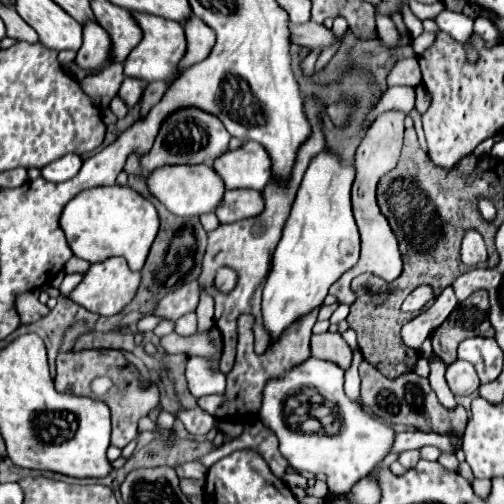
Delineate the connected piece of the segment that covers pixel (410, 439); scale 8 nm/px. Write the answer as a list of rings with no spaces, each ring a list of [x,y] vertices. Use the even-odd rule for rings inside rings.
[[[406,430],[406,432],[397,433],[394,440],[394,450],[391,453],[401,453],[402,450],[420,450],[422,446],[436,446],[442,452],[454,452],[450,446],[448,436],[436,434],[436,432],[424,432],[424,430]]]

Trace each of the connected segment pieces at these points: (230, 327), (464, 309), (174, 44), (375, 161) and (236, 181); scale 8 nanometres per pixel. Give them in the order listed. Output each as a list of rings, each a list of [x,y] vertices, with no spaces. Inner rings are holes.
[[[306,98],[304,102],[304,108],[306,108],[306,116],[312,124],[312,136],[308,138],[308,142],[304,142],[304,146],[300,148],[298,152],[298,160],[296,160],[296,166],[292,170],[292,176],[290,180],[286,182],[286,188],[280,188],[280,182],[272,182],[264,188],[264,200],[266,200],[266,208],[262,214],[258,216],[252,216],[252,218],[246,218],[246,220],[240,220],[240,222],[232,222],[232,224],[220,224],[216,230],[208,232],[208,248],[206,248],[206,254],[204,254],[204,268],[202,268],[202,274],[198,278],[198,282],[202,286],[206,286],[208,294],[212,294],[214,302],[216,302],[216,314],[214,314],[214,324],[216,328],[222,332],[222,340],[224,340],[224,354],[220,358],[220,370],[224,374],[228,374],[234,366],[234,358],[236,358],[236,344],[238,344],[238,316],[240,314],[252,314],[254,316],[254,326],[252,326],[252,332],[254,336],[258,336],[258,348],[266,348],[266,340],[268,340],[268,334],[266,330],[256,324],[256,320],[260,320],[260,302],[262,302],[262,288],[264,288],[264,280],[270,272],[270,260],[272,260],[272,252],[278,244],[278,240],[282,238],[282,228],[286,224],[286,218],[290,214],[290,208],[292,208],[292,202],[294,202],[294,196],[296,196],[296,190],[300,186],[300,180],[310,164],[310,160],[322,152],[324,148],[324,134],[320,130],[320,124],[318,124],[318,114],[320,110],[324,110],[324,106],[318,106],[312,98]],[[222,266],[230,266],[238,272],[238,286],[230,292],[230,294],[220,294],[212,282],[214,282],[214,274],[216,274],[216,268],[222,268]]]
[[[478,290],[464,302],[458,302],[446,322],[432,332],[434,352],[444,360],[444,364],[452,364],[456,360],[456,348],[462,340],[474,336],[494,336],[488,314],[490,306],[486,290]]]
[[[130,12],[130,14],[132,14],[132,18],[136,18],[136,24],[140,24],[142,40],[128,54],[128,58],[124,62],[124,74],[130,76],[130,78],[146,80],[146,82],[154,82],[154,80],[174,82],[176,76],[178,76],[176,74],[178,62],[182,60],[182,56],[186,52],[186,38],[184,38],[182,24],[154,16],[154,14],[146,14],[146,12]]]
[[[394,110],[386,112],[374,120],[374,124],[368,128],[368,132],[364,134],[364,138],[356,150],[354,164],[352,164],[354,172],[356,172],[356,178],[352,184],[352,208],[354,208],[354,218],[356,218],[360,238],[362,238],[362,252],[360,252],[358,264],[354,268],[350,268],[348,272],[344,272],[344,276],[340,276],[330,288],[330,294],[336,296],[338,302],[346,302],[346,304],[354,302],[356,296],[350,290],[350,282],[358,274],[370,272],[370,274],[384,278],[386,282],[392,282],[402,274],[402,256],[398,250],[397,238],[386,217],[380,214],[378,204],[376,204],[376,184],[386,172],[396,168],[400,148],[402,148],[402,134],[404,134],[404,114],[394,112]]]
[[[244,142],[240,148],[218,156],[212,164],[226,188],[262,190],[270,180],[270,156],[264,146]]]

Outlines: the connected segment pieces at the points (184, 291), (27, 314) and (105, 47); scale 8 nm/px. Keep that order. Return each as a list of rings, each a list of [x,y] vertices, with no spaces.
[[[188,282],[182,288],[178,288],[176,292],[170,292],[168,296],[164,296],[156,308],[154,308],[154,316],[160,316],[162,320],[178,320],[182,314],[196,310],[198,306],[198,282]]]
[[[26,292],[24,296],[16,298],[16,314],[20,316],[22,324],[30,324],[48,314],[48,308],[38,302],[38,292]]]
[[[88,20],[82,24],[84,28],[84,44],[80,46],[80,50],[76,52],[76,64],[80,68],[92,70],[92,72],[100,72],[106,64],[110,64],[110,38],[104,32],[104,28],[100,28],[96,22]]]

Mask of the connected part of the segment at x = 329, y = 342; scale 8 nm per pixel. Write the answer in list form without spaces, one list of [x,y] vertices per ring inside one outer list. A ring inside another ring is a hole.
[[[324,332],[312,336],[312,356],[336,362],[340,368],[348,368],[352,362],[352,348],[340,336],[340,332]]]

